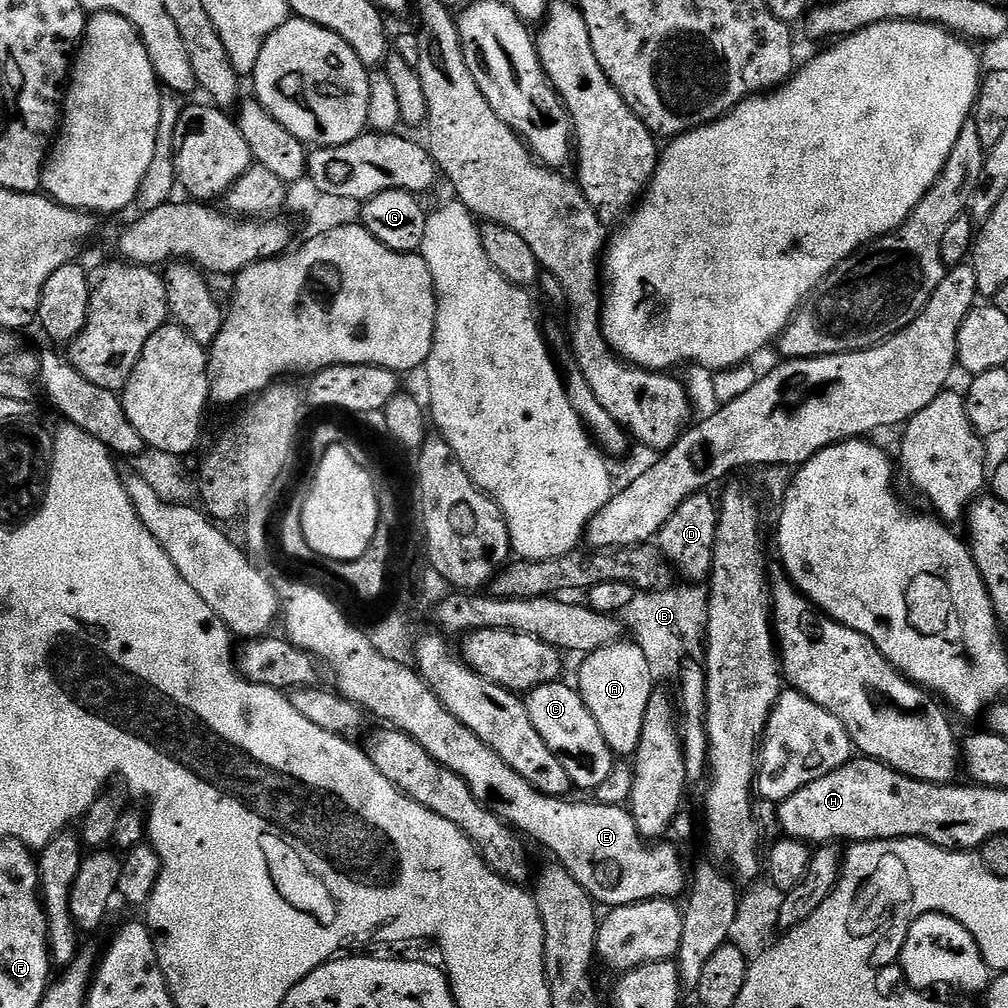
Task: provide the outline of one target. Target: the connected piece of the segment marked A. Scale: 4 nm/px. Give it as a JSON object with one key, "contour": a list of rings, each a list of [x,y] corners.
{"contour":[[[621,638],[610,646],[602,646],[602,650],[587,653],[581,660],[584,661],[580,664],[578,691],[584,705],[594,714],[613,754],[620,758],[635,757],[654,691],[654,673],[648,656],[631,639]]]}

